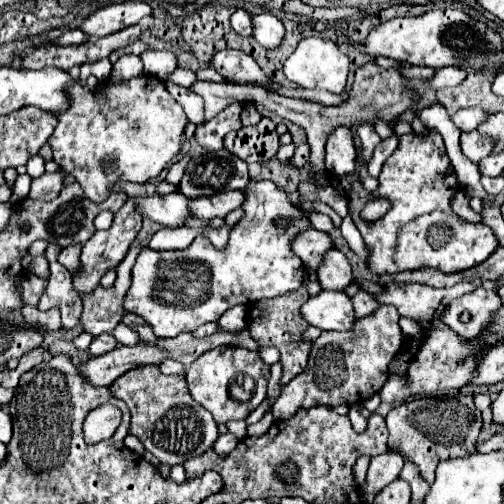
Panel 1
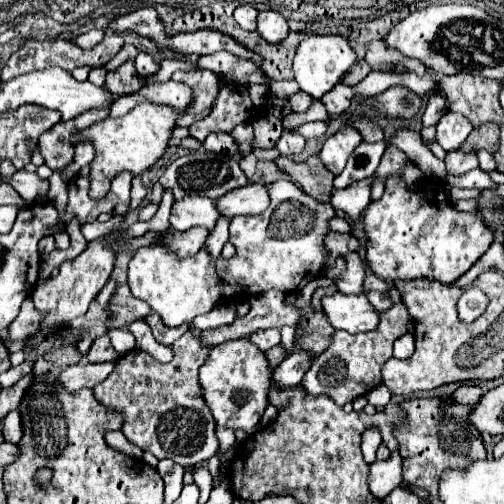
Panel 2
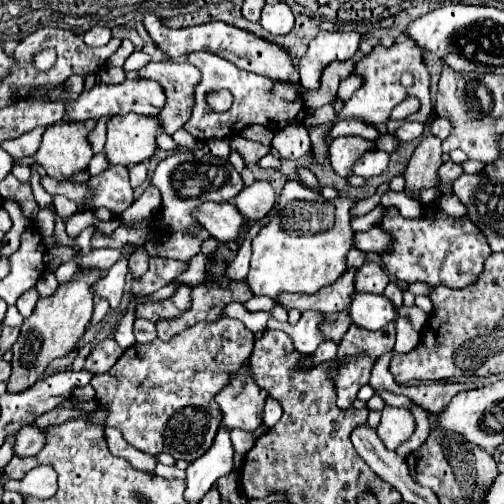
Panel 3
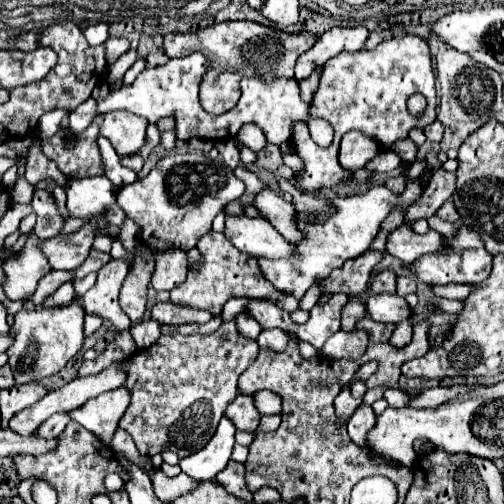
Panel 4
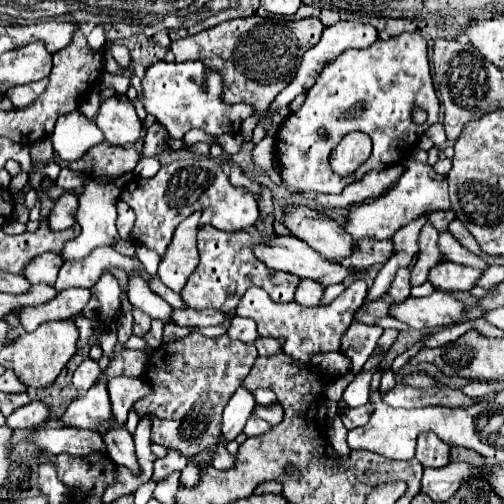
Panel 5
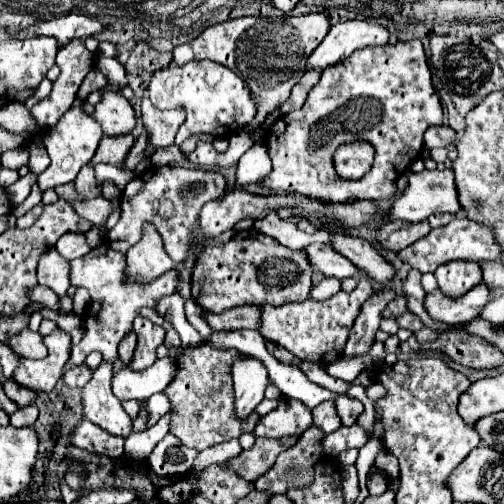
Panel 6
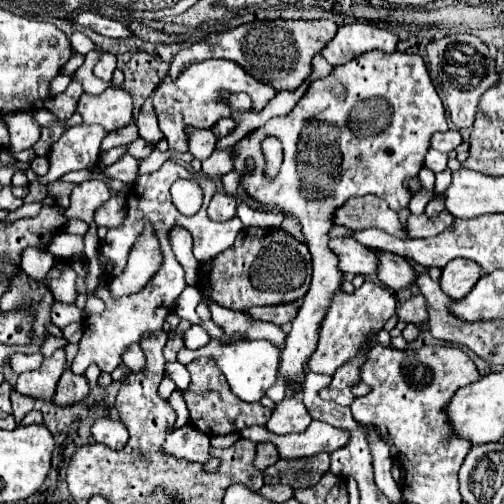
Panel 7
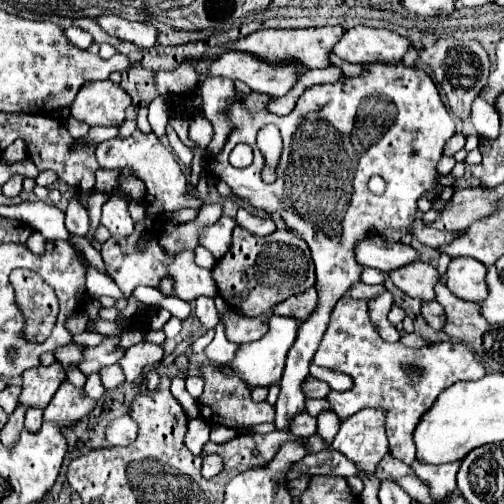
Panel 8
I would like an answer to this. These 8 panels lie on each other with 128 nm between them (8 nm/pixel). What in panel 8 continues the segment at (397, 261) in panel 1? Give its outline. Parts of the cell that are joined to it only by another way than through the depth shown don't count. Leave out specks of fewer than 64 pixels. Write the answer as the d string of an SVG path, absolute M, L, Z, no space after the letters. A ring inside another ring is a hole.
M454 258L446 270L448 290L458 298L470 302L482 302L484 296L488 296L484 278L486 266L472 258Z

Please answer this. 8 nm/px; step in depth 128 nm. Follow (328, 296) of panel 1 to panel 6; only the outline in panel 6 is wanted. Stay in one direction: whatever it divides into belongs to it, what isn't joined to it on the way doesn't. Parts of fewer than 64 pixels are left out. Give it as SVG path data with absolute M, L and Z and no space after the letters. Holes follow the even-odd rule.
M482 282L458 298L444 296L440 290L434 290L426 296L424 308L432 320L442 320L444 324L462 324L474 320L488 304L488 298L488 286Z

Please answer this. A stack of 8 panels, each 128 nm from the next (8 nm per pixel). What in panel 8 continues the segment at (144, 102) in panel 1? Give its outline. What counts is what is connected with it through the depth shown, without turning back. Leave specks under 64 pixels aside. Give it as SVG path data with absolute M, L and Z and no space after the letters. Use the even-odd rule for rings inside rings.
M104 80L84 84L70 106L70 114L88 126L120 126L130 104L130 96L118 84Z

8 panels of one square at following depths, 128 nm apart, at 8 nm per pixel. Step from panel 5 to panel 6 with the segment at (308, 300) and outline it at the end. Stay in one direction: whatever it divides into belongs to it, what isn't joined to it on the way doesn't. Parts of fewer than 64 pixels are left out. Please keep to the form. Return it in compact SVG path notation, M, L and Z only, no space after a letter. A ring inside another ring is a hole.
M316 278L310 298L312 300L326 300L330 296L334 296L340 290L340 282L332 280L332 278Z

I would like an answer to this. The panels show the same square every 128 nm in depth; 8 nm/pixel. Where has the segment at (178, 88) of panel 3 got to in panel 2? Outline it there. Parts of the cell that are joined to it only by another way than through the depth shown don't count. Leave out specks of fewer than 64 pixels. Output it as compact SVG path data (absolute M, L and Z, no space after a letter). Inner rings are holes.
M196 68L192 72L174 72L172 80L184 82L194 90L194 102L190 104L186 114L180 116L178 126L190 126L200 116L204 118L216 100L216 92L220 90L220 78L208 70Z

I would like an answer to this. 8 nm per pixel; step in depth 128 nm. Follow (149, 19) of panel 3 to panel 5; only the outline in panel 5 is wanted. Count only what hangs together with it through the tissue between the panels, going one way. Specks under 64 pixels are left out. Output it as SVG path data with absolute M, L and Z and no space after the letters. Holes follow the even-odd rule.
M252 16L252 18L236 18L230 22L222 22L210 30L204 30L200 34L176 40L170 50L176 56L176 62L184 62L184 60L200 60L208 70L216 70L220 72L220 76L224 76L224 100L226 104L232 102L248 102L256 108L256 112L266 110L270 106L270 102L288 86L288 80L292 80L292 76L296 74L296 68L300 66L300 56L312 48L322 34L324 26L318 18L306 18L306 20L286 20L286 18L260 18L260 16Z

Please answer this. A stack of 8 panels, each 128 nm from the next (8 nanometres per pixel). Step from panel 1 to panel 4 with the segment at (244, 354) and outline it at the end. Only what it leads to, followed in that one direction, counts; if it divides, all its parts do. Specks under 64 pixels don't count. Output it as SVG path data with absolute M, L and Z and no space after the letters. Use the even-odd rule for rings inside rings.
M238 394L226 408L226 418L232 420L232 424L238 430L254 432L256 426L260 424L260 412L254 406L254 396Z

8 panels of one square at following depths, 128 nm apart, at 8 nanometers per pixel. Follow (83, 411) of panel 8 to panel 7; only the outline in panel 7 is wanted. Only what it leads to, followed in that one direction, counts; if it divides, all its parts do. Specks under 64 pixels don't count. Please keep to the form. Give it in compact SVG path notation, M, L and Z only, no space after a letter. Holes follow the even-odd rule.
M66 370L58 382L56 388L56 396L54 396L54 404L58 406L70 406L74 402L80 402L88 396L90 388L88 388L88 380L84 376L76 376L74 372Z

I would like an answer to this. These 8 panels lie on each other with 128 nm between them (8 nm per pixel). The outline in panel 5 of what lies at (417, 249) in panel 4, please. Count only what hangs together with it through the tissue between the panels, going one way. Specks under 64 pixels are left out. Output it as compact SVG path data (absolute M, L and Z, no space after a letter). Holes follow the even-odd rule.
M442 232L442 234L440 234L440 238L438 238L438 250L440 250L440 254L442 254L446 260L460 262L460 264L466 264L466 266L476 266L476 268L480 268L480 270L486 270L486 268L488 268L488 264L486 264L482 258L478 258L478 256L472 254L472 252L468 252L466 248L462 248L462 246L454 240L454 236L448 234L448 232Z

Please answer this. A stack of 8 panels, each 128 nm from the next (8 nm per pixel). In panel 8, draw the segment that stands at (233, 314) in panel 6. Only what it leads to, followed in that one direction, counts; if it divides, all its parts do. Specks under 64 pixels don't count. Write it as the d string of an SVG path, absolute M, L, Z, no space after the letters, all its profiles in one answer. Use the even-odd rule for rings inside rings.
M310 288L308 292L302 292L300 296L290 296L288 300L276 304L272 312L276 316L290 316L296 320L306 320L316 308L316 288Z

